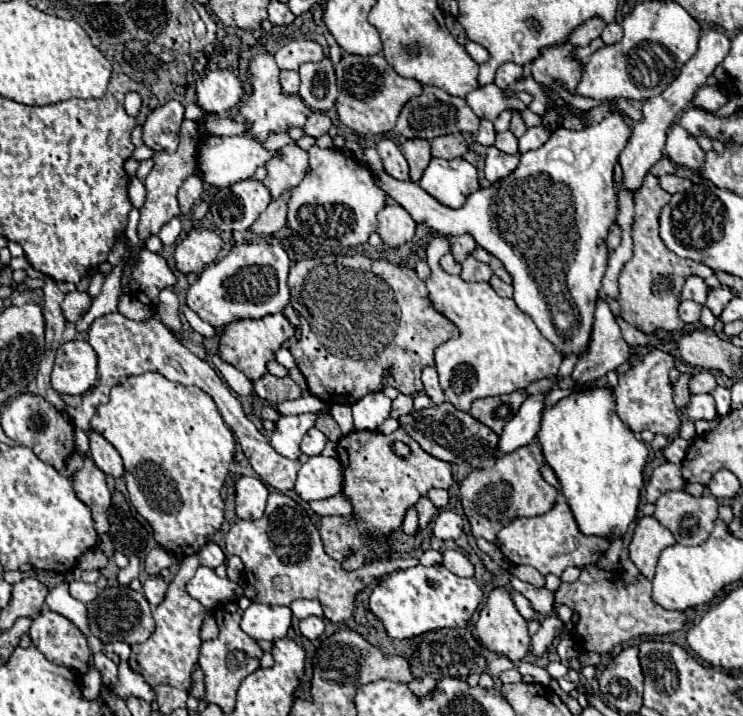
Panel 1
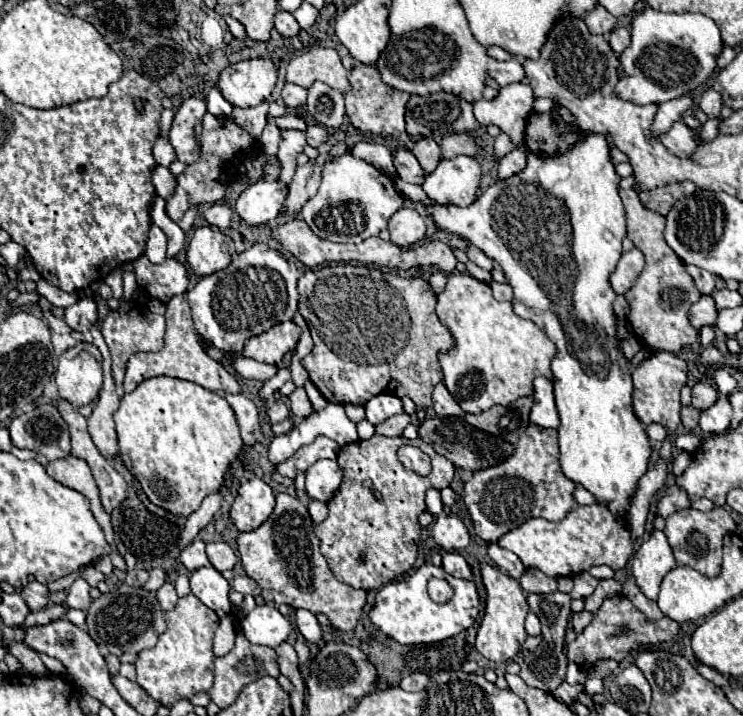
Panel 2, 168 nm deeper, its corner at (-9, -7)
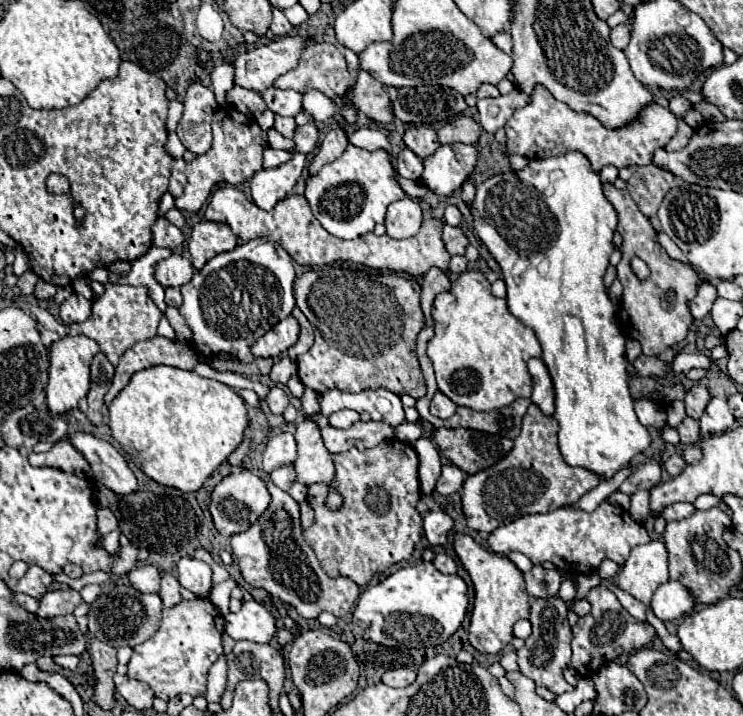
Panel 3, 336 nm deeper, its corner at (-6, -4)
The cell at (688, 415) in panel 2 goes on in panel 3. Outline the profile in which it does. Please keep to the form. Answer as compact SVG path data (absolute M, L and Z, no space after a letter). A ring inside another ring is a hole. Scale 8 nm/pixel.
M685 418L677 428L681 436L681 444L697 444L699 442L699 422L693 418Z

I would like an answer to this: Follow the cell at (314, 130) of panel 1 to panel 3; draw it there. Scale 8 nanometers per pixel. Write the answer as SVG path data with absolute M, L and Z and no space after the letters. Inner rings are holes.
M305 124L305 126L297 126L295 134L293 134L293 152L301 152L301 154L311 154L317 146L319 140L319 131L315 128L315 124Z

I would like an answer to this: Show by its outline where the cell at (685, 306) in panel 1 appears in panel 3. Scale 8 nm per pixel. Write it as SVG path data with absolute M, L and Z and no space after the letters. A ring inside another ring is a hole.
M703 282L703 284L699 286L697 296L695 296L695 298L691 300L691 304L689 304L693 318L701 320L703 316L707 316L707 314L711 312L711 306L713 306L715 300L717 300L717 290L715 290L715 286L709 284L709 282Z

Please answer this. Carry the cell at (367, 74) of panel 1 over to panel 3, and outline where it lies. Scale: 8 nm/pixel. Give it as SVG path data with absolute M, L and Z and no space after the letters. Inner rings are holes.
M365 70L357 72L355 82L355 106L359 112L369 116L371 120L379 124L387 124L393 120L393 108L391 108L391 96L389 90L395 90L391 86L381 84Z

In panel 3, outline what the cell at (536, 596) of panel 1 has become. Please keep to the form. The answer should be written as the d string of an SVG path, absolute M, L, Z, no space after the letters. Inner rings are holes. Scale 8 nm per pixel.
M537 598L531 602L529 620L533 624L533 632L525 640L525 646L517 650L519 668L537 686L545 686L547 690L559 696L573 688L563 678L563 670L569 666L571 660L571 636L573 636L571 626L567 622L567 604L561 598Z

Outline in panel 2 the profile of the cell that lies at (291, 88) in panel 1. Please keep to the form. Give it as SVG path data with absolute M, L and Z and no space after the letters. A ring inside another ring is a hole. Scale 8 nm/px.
M286 83L282 89L282 99L286 103L286 107L290 109L298 109L306 103L306 89L294 83Z

